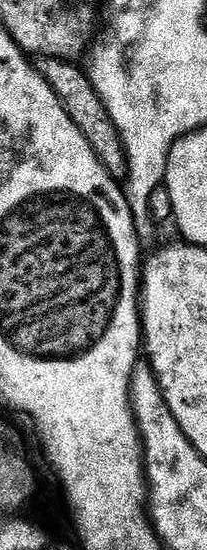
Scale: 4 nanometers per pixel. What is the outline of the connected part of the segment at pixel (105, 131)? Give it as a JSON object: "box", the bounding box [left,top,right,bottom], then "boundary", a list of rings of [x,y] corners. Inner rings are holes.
{"box":[36,56,128,179],"boundary":[[[39,56],[36,61],[36,68],[38,74],[50,84],[52,91],[56,91],[56,95],[68,111],[72,123],[76,123],[76,127],[80,127],[80,135],[84,135],[84,139],[88,139],[88,143],[96,151],[102,166],[110,172],[111,177],[115,179],[125,178],[128,173],[126,148],[117,127],[112,123],[112,119],[104,107],[104,103],[95,92],[89,76],[85,72],[81,73],[73,62],[58,57]]]}

